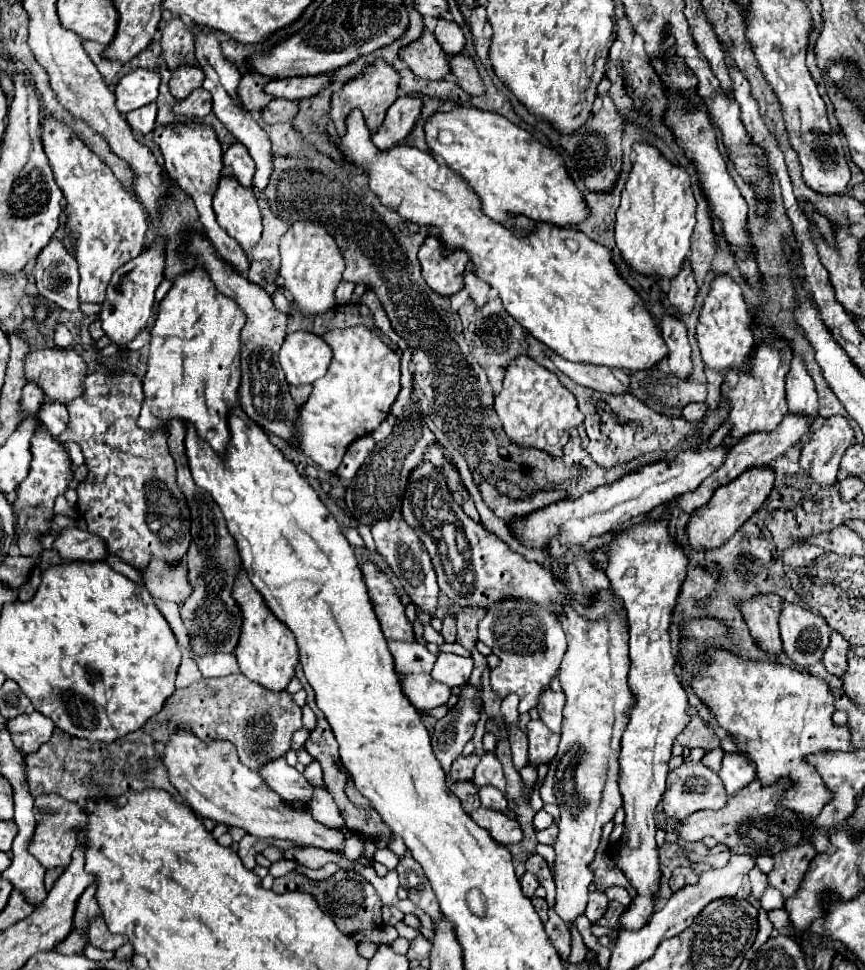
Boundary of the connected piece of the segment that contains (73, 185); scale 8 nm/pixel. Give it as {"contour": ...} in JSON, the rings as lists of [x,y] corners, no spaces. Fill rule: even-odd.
{"contour":[[[48,117],[42,127],[42,145],[54,171],[54,179],[66,199],[66,231],[74,239],[72,249],[80,267],[80,301],[102,303],[112,273],[122,267],[122,263],[128,263],[132,257],[146,251],[148,215],[140,201],[118,183],[110,167],[74,137],[64,123]]]}

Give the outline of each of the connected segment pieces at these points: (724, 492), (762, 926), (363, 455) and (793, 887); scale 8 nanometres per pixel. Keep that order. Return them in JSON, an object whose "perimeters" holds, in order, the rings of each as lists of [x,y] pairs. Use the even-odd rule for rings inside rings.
{"perimeters":[[[[768,467],[748,469],[734,481],[718,487],[714,491],[712,499],[704,507],[694,511],[694,515],[690,515],[690,521],[686,525],[686,535],[688,535],[690,547],[696,551],[702,551],[702,549],[708,551],[708,549],[714,549],[714,547],[720,547],[722,543],[726,543],[758,511],[758,507],[766,501],[772,487],[774,487],[774,475]]],[[[762,907],[758,909],[758,933],[752,946],[754,951],[757,951],[770,937],[772,930],[774,929],[772,923],[768,919],[767,911]]],[[[366,435],[350,445],[350,449],[345,453],[342,463],[335,471],[340,479],[353,479],[366,458],[374,451],[375,441],[371,435]]],[[[810,841],[774,855],[776,865],[768,873],[770,885],[780,889],[784,897],[792,897],[798,891],[798,887],[802,885],[802,879],[810,867],[810,861],[814,855],[816,855],[816,849]]]]}

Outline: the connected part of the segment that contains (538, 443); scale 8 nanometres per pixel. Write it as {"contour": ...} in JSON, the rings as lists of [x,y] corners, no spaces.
{"contour":[[[520,355],[508,365],[504,389],[500,395],[496,395],[494,409],[502,421],[508,439],[514,445],[534,447],[546,451],[552,457],[562,457],[562,447],[570,439],[570,429],[578,427],[584,421],[584,415],[578,411],[574,395],[558,381],[554,373],[534,363],[526,355]]]}

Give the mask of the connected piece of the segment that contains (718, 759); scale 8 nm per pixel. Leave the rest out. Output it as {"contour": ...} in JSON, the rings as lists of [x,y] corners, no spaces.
{"contour":[[[718,747],[718,749],[712,749],[712,751],[708,751],[708,753],[704,755],[702,763],[704,763],[706,767],[710,767],[712,771],[720,771],[720,763],[722,763],[722,757],[724,757],[724,751]]]}

